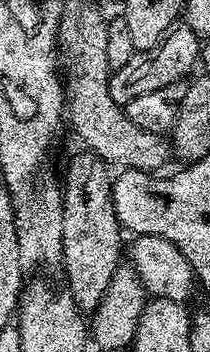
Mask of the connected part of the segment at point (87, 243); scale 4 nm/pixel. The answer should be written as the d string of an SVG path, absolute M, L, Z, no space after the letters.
M81 150L81 155L76 155L68 163L68 172L62 178L62 194L64 196L64 216L62 217L62 245L64 246L64 258L62 260L62 272L68 278L66 289L72 294L81 312L91 313L102 301L106 293L106 285L110 285L110 277L122 266L122 243L120 247L120 222L118 205L114 200L114 187L112 191L112 179L108 176L109 164L103 159L93 155L91 151Z

